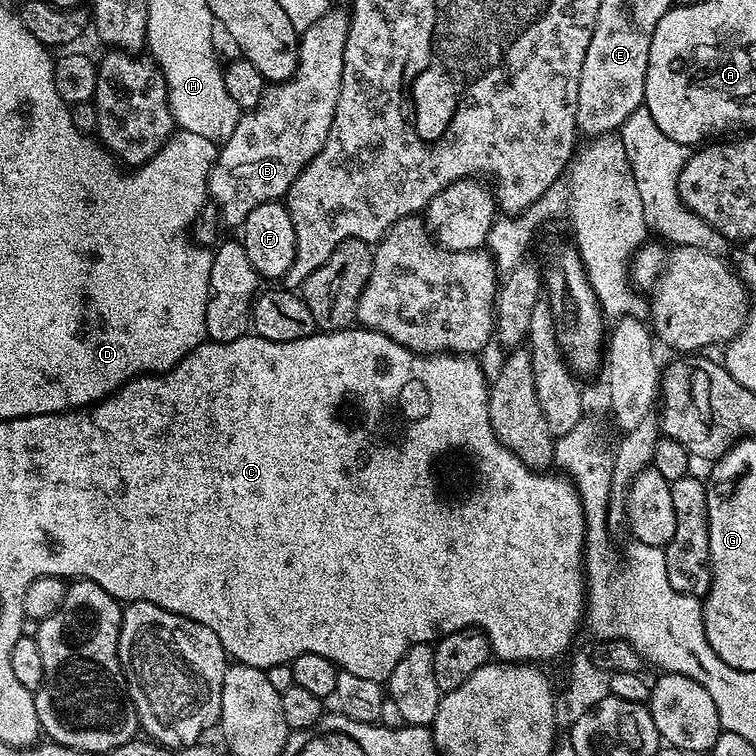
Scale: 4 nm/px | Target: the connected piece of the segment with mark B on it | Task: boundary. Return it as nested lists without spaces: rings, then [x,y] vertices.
[[[332,6],[326,14],[322,14],[322,18],[318,18],[318,22],[299,33],[300,57],[296,73],[289,80],[265,87],[258,106],[247,109],[241,115],[238,126],[234,126],[234,134],[219,145],[216,161],[208,174],[208,194],[211,203],[220,211],[220,223],[225,229],[239,229],[254,206],[287,197],[294,178],[298,178],[300,171],[322,150],[326,134],[330,134],[330,122],[334,122],[334,110],[338,106],[349,19],[345,9],[343,12]]]

